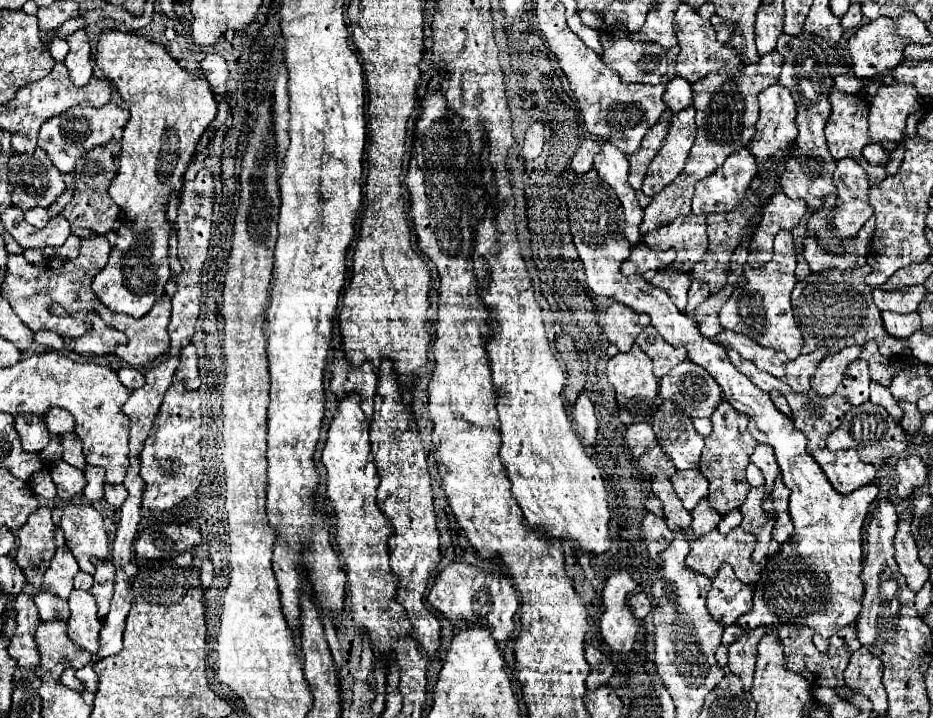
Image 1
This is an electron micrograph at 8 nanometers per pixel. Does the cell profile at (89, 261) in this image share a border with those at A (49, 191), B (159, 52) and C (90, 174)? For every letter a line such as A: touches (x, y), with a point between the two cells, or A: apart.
A: apart
B: touches (93, 278)
C: touches (95, 233)

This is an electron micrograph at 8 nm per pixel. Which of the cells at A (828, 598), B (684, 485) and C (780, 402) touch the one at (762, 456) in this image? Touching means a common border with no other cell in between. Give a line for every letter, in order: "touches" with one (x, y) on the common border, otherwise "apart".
A: touches (774, 454)
B: apart
C: apart

